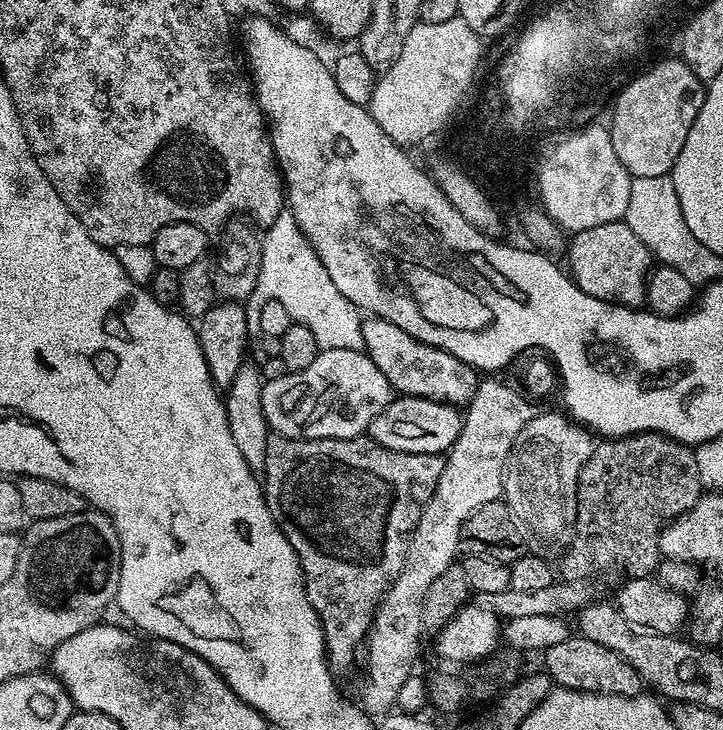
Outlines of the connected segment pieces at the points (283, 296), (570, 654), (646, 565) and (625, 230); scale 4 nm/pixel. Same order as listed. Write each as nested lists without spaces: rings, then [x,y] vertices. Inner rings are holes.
[[[291,211],[280,212],[272,225],[263,229],[255,295],[260,296],[261,301],[282,302],[292,321],[304,324],[306,330],[314,334],[314,342],[318,342],[321,350],[361,350],[364,347],[364,320],[360,309],[334,286],[330,274],[326,274],[326,266],[322,266]]]
[[[569,634],[566,642],[558,642],[558,646],[545,648],[542,653],[543,667],[551,676],[553,685],[579,692],[597,692],[607,696],[638,696],[642,685],[634,666],[626,662],[614,650],[606,650],[606,646],[598,646],[598,642],[590,642],[590,638],[579,634]]]
[[[639,432],[633,436],[617,436],[615,438],[605,439],[603,442],[597,443],[592,450],[592,456],[582,466],[582,470],[578,474],[578,510],[576,511],[576,534],[566,553],[568,559],[569,577],[572,578],[588,578],[584,576],[600,575],[608,576],[611,572],[625,572],[625,577],[634,576],[651,577],[657,571],[657,565],[660,564],[662,557],[660,555],[660,534],[672,523],[673,520],[679,520],[680,517],[686,515],[696,503],[699,502],[702,495],[702,485],[698,478],[698,462],[696,461],[696,453],[689,445],[680,444],[676,440],[671,440],[669,436],[663,436],[657,432]]]
[[[623,220],[602,222],[602,226],[590,226],[590,230],[571,233],[566,244],[567,271],[583,292],[599,300],[611,300],[627,308],[639,308],[648,294],[648,274],[654,257],[648,248],[630,230]]]

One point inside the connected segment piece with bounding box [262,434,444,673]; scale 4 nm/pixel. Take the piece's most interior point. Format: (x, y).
(349, 507)

